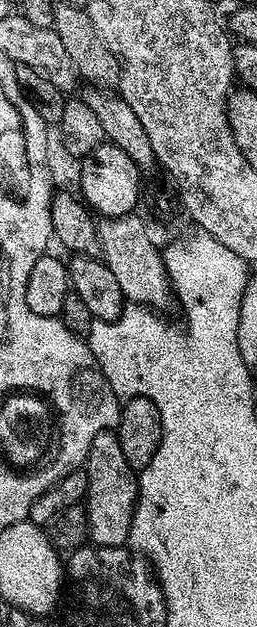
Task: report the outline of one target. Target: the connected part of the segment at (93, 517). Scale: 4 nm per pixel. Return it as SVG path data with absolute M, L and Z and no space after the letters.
M108 430L97 434L89 446L89 454L85 461L87 473L87 495L85 497L85 509L87 511L87 530L90 539L101 547L124 547L128 543L131 531L131 512L119 512L123 508L123 499L126 496L134 497L137 492L137 480L129 462L125 462L125 454L121 454L121 442L114 431Z

